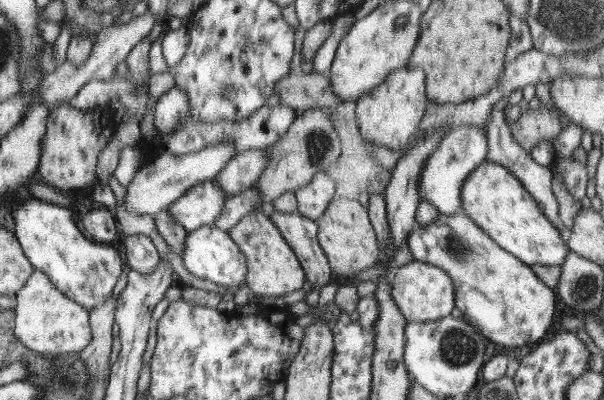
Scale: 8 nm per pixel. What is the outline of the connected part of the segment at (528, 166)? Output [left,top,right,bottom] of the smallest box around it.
[486,98,568,239]

